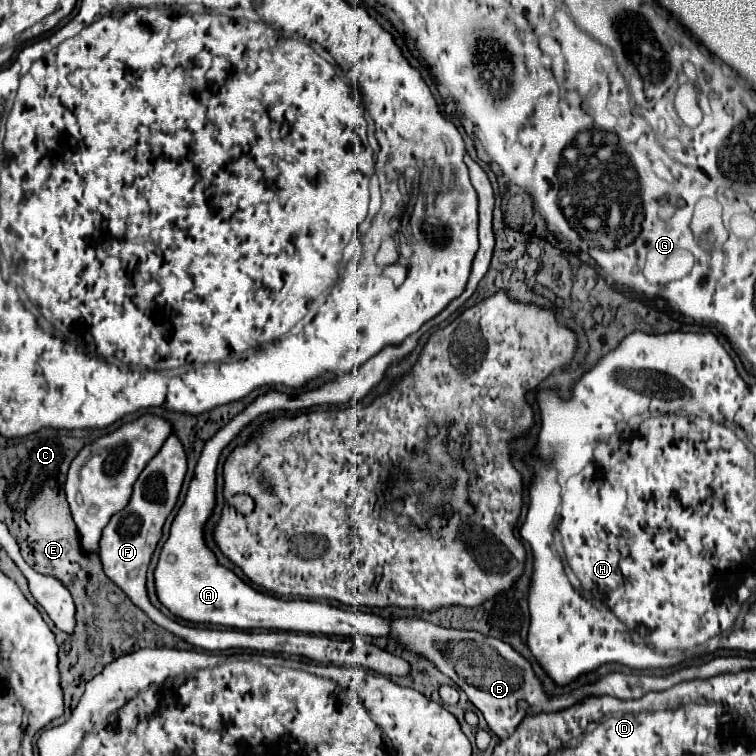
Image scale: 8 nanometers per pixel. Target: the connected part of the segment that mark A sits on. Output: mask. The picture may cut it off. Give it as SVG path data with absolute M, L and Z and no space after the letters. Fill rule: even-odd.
M468 155L464 157L464 163L468 165L470 171L470 181L478 193L480 199L480 249L472 261L472 271L468 277L468 285L464 289L464 293L460 297L456 297L440 315L436 315L436 319L430 319L428 323L424 323L420 327L420 331L408 335L400 345L386 345L380 353L376 353L372 359L368 359L362 367L356 367L356 371L344 373L312 391L304 391L296 397L288 397L286 393L280 391L268 391L260 397L256 397L250 405L246 405L244 411L240 411L232 421L228 421L212 439L208 439L208 443L204 445L204 451L198 459L196 471L194 471L194 479L190 481L188 487L188 495L184 499L184 505L180 507L172 527L170 527L170 537L164 543L164 549L160 553L156 571L154 571L154 587L156 587L156 595L158 601L170 609L176 617L192 621L192 623L208 623L208 625L224 626L226 628L235 629L280 629L280 631L302 631L302 633L322 633L322 635L352 637L354 635L370 635L370 637L390 637L392 635L392 627L388 619L382 619L380 615L372 615L372 613L362 613L362 611L344 611L340 607L328 605L328 603L320 603L307 599L290 599L284 600L274 595L264 595L254 591L250 585L246 585L236 573L232 573L230 569L224 569L218 565L214 553L206 547L204 543L204 535L202 535L202 527L208 521L208 517L212 515L212 509L216 505L216 497L214 497L214 477L216 477L216 465L218 465L218 457L220 451L238 435L238 431L242 427L246 427L252 419L256 419L262 413L270 413L270 411L300 411L306 407L314 407L314 405L342 405L342 403L350 403L354 399L364 397L376 383L382 381L386 369L390 367L390 363L394 359L402 359L406 357L418 343L420 335L436 325L440 325L444 319L448 319L458 307L462 307L466 303L466 299L474 293L478 281L486 275L490 259L492 259L492 251L494 251L494 233L492 233L492 209L494 209L494 191L492 185L488 181L488 175L482 171L482 167L472 161Z

